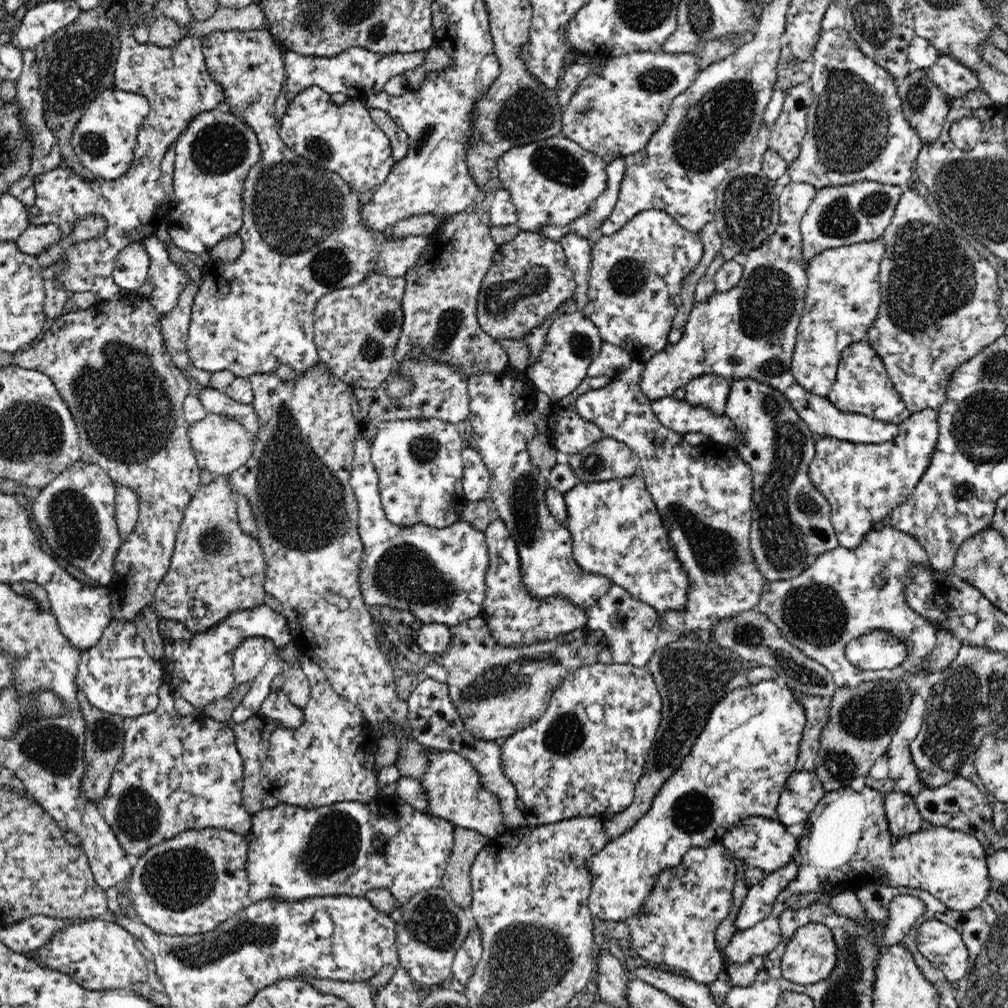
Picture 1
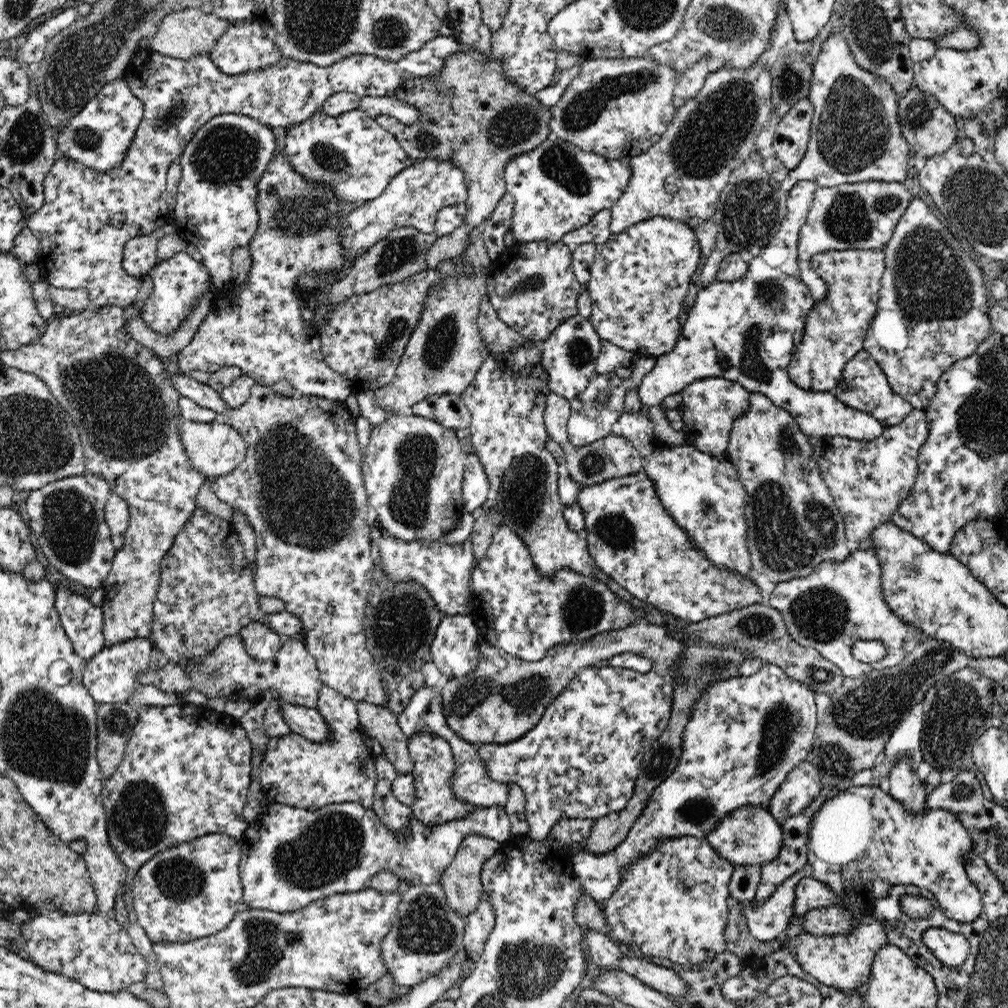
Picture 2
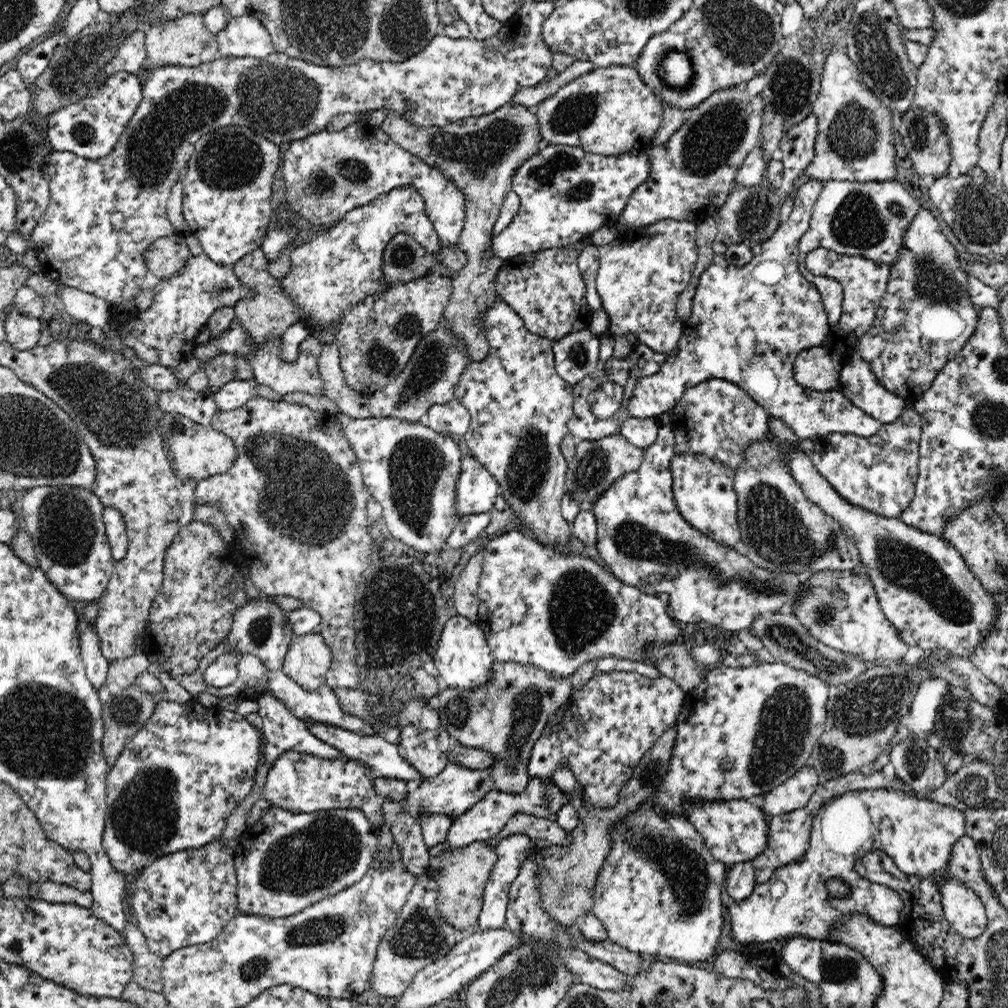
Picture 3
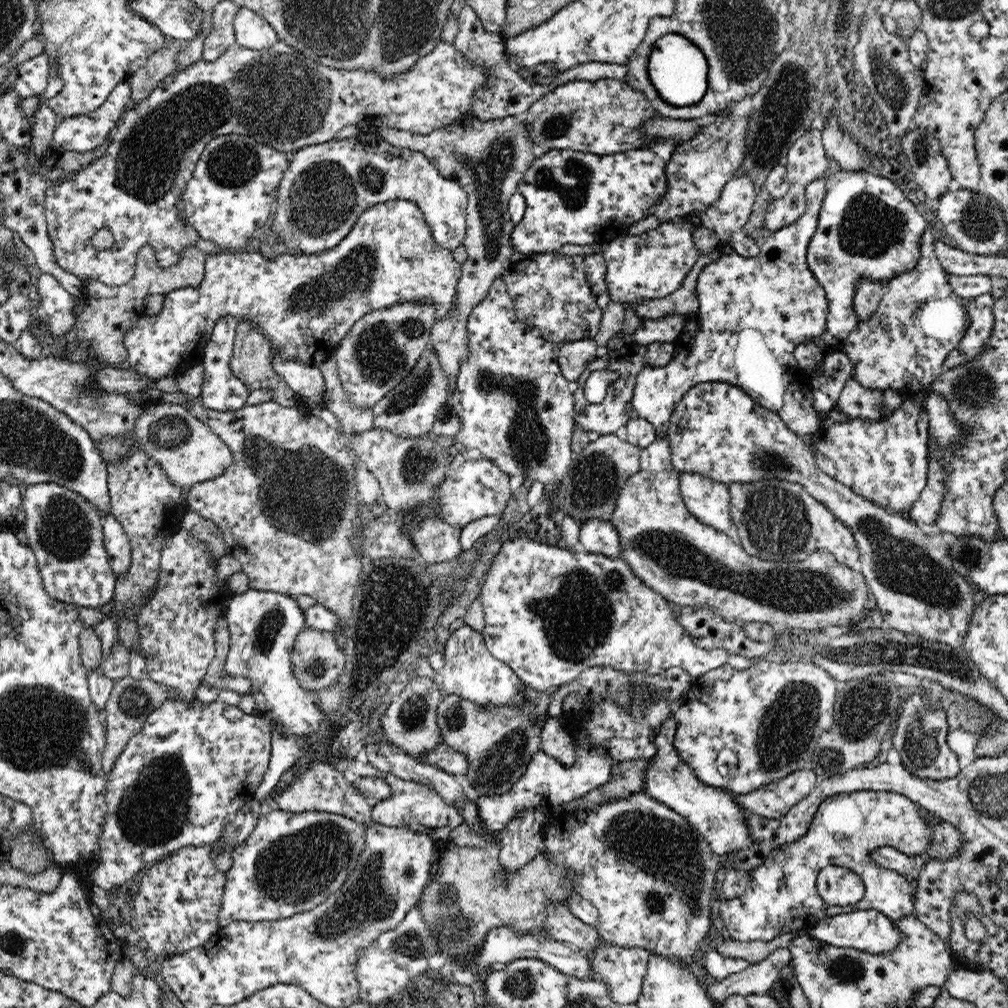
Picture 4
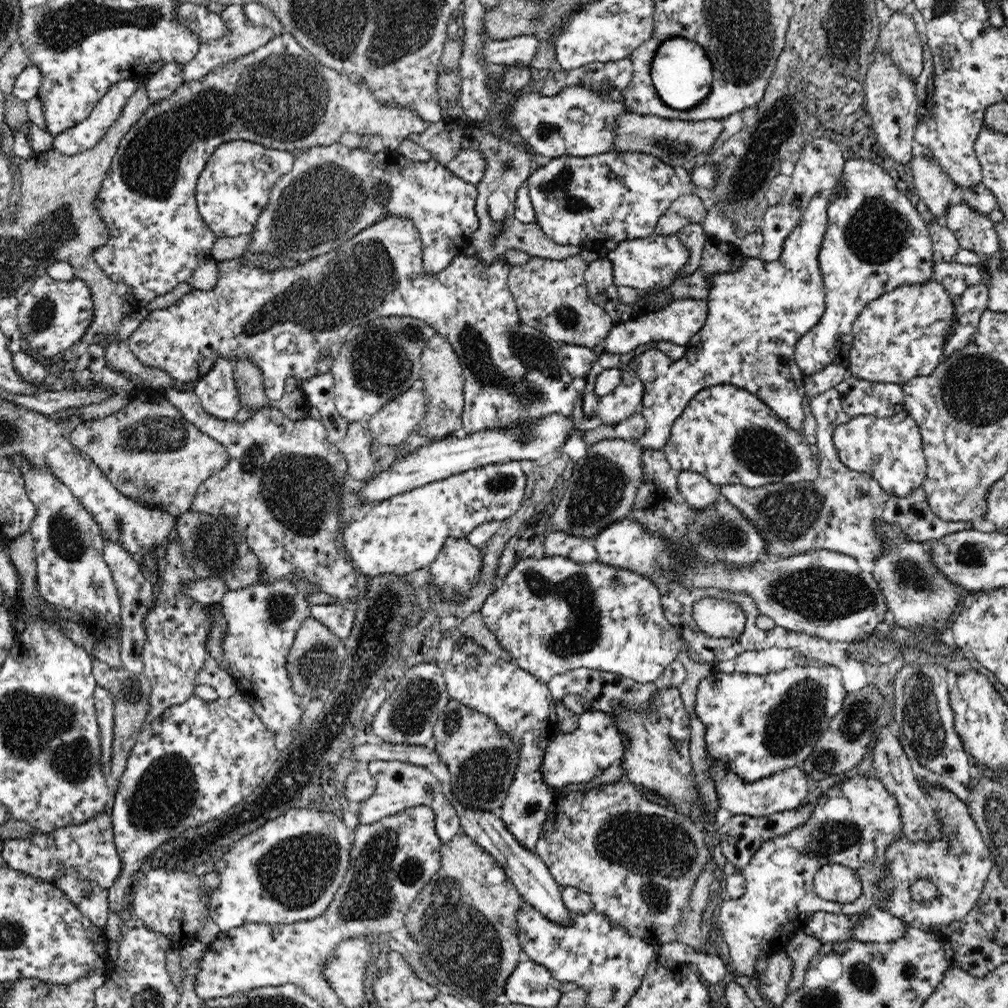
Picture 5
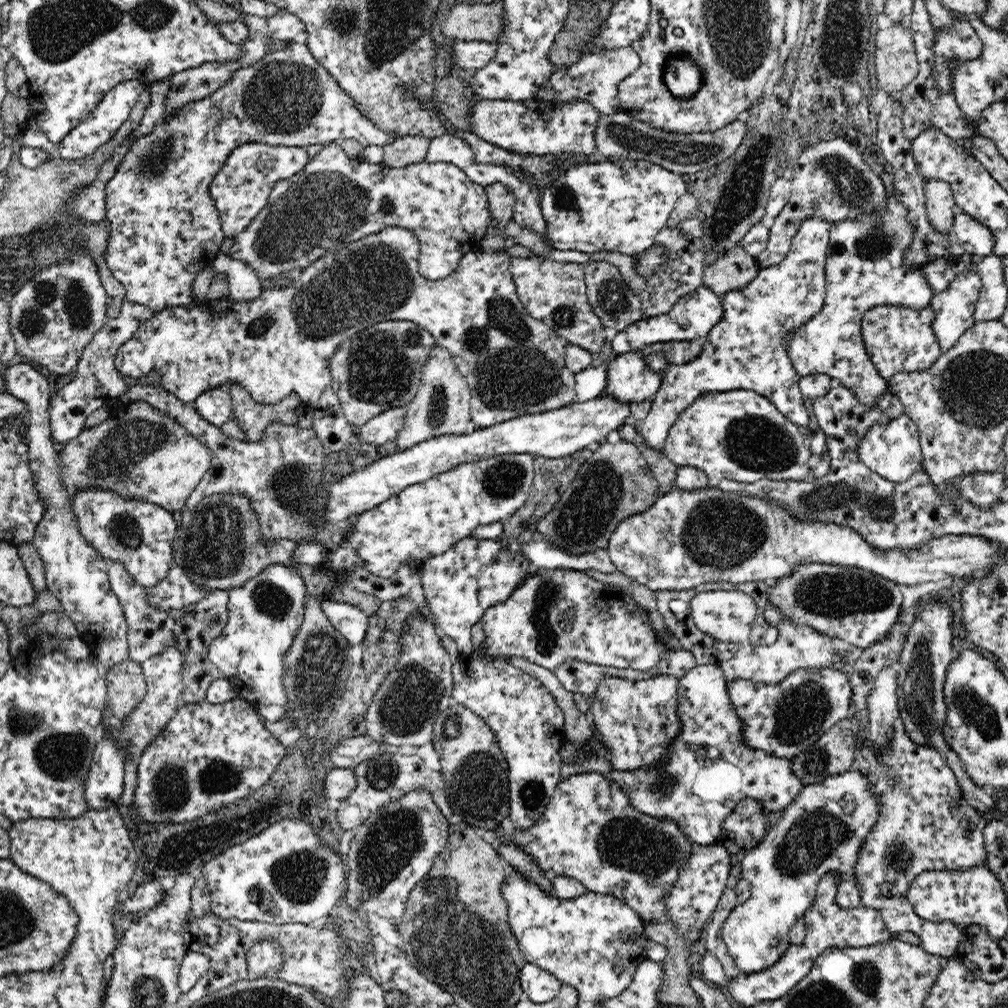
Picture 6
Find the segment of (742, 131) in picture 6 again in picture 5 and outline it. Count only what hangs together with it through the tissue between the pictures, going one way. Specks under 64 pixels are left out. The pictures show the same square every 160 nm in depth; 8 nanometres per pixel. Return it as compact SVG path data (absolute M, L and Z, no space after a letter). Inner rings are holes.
M628 112L618 117L616 131L615 150L653 154L672 167L682 166L690 170L697 159L709 155L719 145L722 121L666 119L656 115Z

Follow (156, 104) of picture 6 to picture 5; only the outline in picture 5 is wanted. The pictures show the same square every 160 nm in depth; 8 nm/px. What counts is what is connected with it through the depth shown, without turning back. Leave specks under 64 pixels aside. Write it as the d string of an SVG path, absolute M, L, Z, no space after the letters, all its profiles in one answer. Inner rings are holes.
M168 62L148 78L145 89L148 91L151 104L168 98L183 80L183 68L186 62Z

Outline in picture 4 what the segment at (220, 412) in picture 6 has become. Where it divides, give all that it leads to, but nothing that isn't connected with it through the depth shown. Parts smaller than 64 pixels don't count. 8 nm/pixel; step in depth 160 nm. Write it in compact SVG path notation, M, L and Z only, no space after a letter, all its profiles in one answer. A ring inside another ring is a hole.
M222 316L218 318L214 328L212 328L212 336L206 342L204 350L203 367L204 367L204 384L202 386L202 394L200 402L204 404L206 409L221 412L236 411L247 406L247 399L250 391L240 379L236 378L230 369L230 356L233 352L233 342L235 338L235 330L238 324L238 318L235 316Z

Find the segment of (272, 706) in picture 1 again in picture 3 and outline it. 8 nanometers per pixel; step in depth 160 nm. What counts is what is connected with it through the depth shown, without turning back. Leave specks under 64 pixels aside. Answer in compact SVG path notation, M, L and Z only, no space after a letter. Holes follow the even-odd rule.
M304 722L306 729L322 742L337 748L340 753L350 759L361 760L370 769L376 770L380 776L386 778L397 778L398 780L405 780L412 786L419 782L418 771L414 769L410 763L405 762L404 758L398 754L397 744L391 744L378 734L359 735L350 730L344 730L339 726L332 726L331 724L322 724L321 722Z

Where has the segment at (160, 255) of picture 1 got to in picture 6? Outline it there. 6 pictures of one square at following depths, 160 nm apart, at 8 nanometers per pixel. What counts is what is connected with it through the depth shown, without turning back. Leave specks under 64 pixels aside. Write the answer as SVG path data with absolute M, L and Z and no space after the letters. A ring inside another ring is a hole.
M390 226L360 238L358 242L348 244L342 248L338 254L336 252L328 253L314 260L310 266L301 269L299 278L293 280L285 286L279 288L263 288L256 298L250 300L234 300L233 298L222 298L218 300L204 299L196 306L170 306L158 310L155 315L146 321L135 333L134 336L125 342L118 349L115 365L119 374L124 378L136 382L141 377L148 375L150 370L157 370L160 375L160 383L164 389L174 394L174 397L186 403L193 403L198 396L206 393L206 390L214 389L220 386L226 386L234 383L242 383L242 386L248 389L250 397L254 401L264 405L274 405L286 398L291 392L296 392L301 400L310 407L318 402L322 397L324 390L332 385L332 373L329 369L330 357L338 350L338 347L354 333L360 332L363 328L369 327L377 322L388 320L394 321L412 321L430 331L436 339L437 346L442 346L450 351L458 370L466 378L471 395L471 421L476 428L486 428L494 426L500 422L511 420L526 414L545 413L550 410L557 410L575 403L575 374L568 369L565 363L565 339L558 337L554 330L546 326L542 321L532 318L526 312L526 308L516 295L516 287L509 271L511 255L506 250L496 252L484 252L482 250L472 251L464 254L460 259L458 268L452 274L440 280L440 282L431 282L422 277L419 271L420 243L417 236L412 231L401 226Z

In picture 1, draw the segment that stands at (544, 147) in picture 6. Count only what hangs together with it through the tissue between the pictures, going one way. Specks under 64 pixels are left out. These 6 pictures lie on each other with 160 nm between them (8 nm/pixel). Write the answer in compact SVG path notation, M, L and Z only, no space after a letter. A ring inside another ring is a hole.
M638 50L607 60L606 66L599 75L592 75L582 81L570 102L563 108L562 130L560 134L578 143L584 150L603 157L616 154L623 159L642 150L655 130L664 122L671 102L683 91L690 88L698 72L701 56L696 52L650 52Z

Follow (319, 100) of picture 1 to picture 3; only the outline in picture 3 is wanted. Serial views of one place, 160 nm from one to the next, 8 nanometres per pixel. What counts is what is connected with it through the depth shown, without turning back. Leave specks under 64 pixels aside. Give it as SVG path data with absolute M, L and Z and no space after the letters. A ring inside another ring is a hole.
M358 120L342 130L326 126L306 138L291 140L284 150L282 172L289 206L310 224L334 225L356 207L364 206L389 190L411 184L425 198L425 211L438 233L439 248L453 247L465 222L466 199L456 183L398 146L382 129Z

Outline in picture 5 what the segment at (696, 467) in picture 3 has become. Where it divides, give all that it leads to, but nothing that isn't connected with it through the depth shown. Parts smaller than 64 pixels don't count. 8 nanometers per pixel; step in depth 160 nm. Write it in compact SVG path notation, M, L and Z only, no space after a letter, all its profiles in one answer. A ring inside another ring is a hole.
M678 472L677 485L686 502L694 510L710 510L710 506L722 500L721 486L710 482L698 472Z

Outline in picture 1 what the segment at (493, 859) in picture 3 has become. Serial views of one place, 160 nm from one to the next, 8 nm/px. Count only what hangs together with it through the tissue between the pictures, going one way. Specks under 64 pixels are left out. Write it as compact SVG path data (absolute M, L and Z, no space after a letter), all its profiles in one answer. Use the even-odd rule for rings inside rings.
M454 825L453 846L440 886L448 892L458 906L463 909L470 906L471 883L470 870L478 851L486 846L488 837L482 834Z

